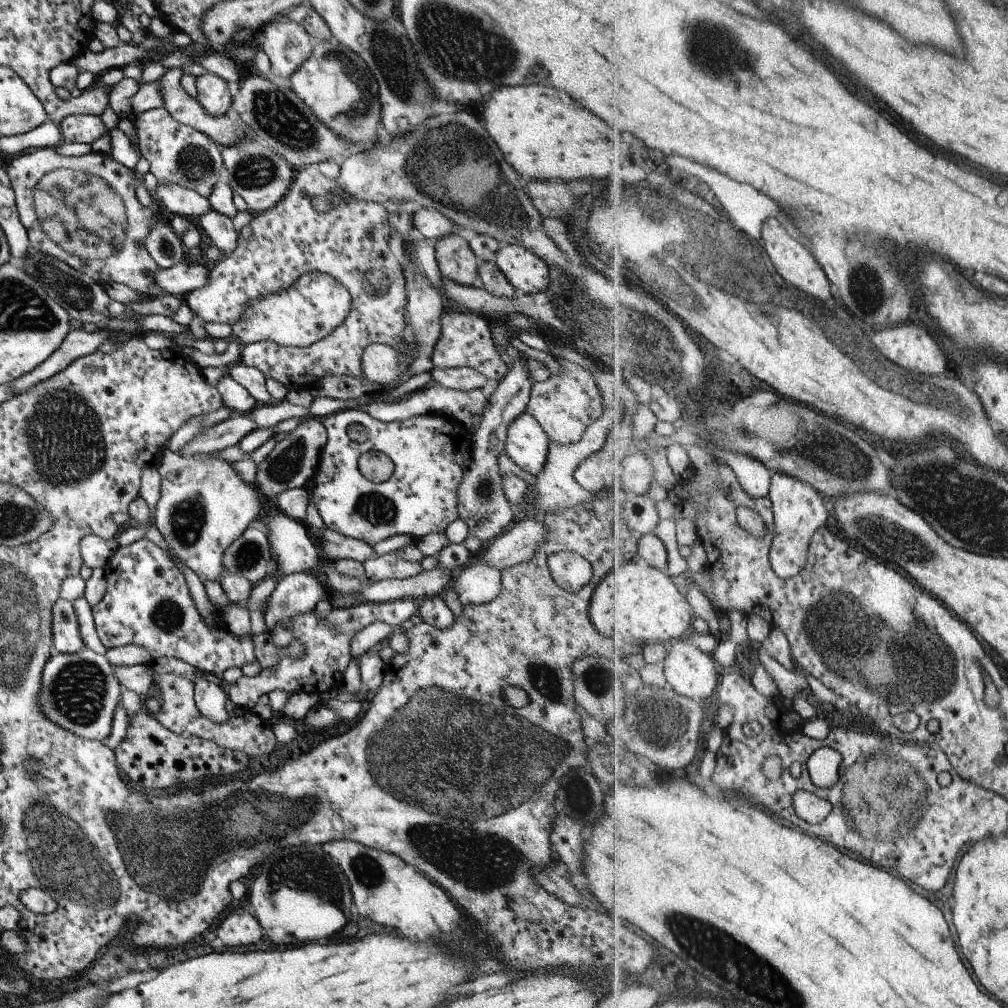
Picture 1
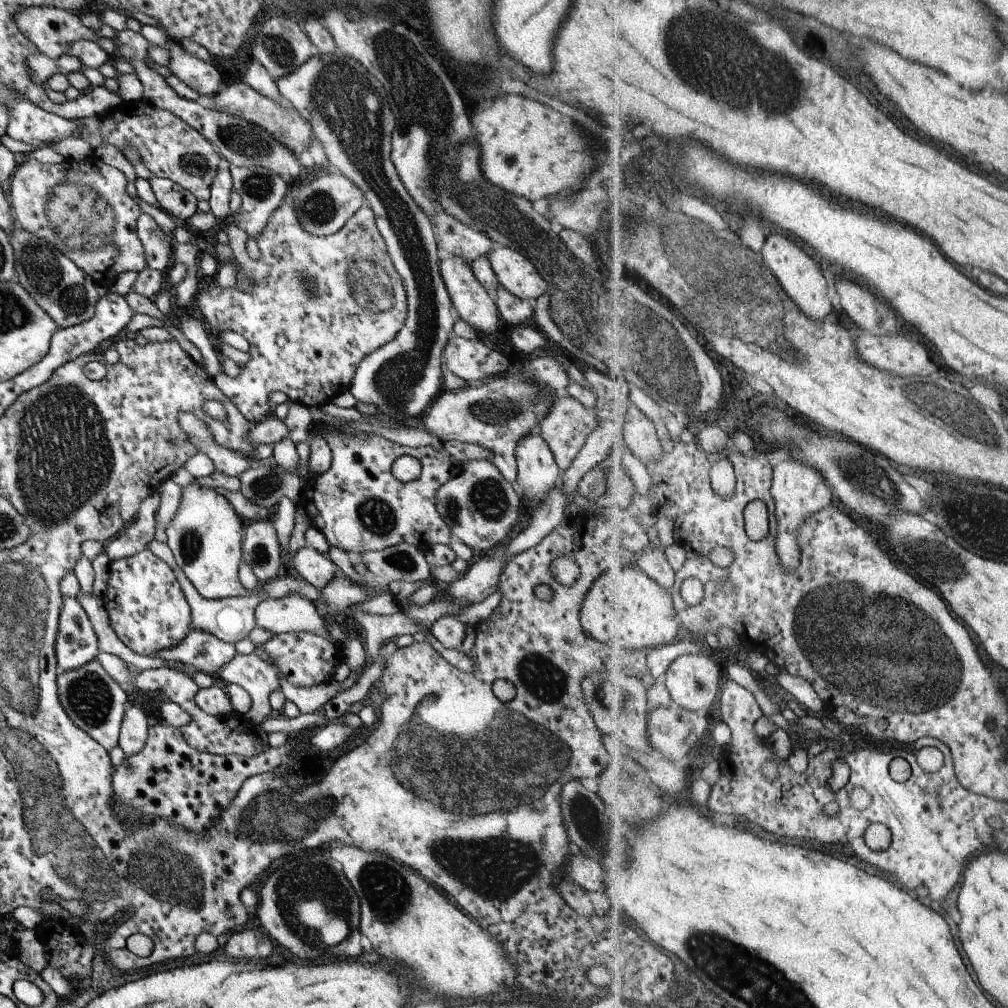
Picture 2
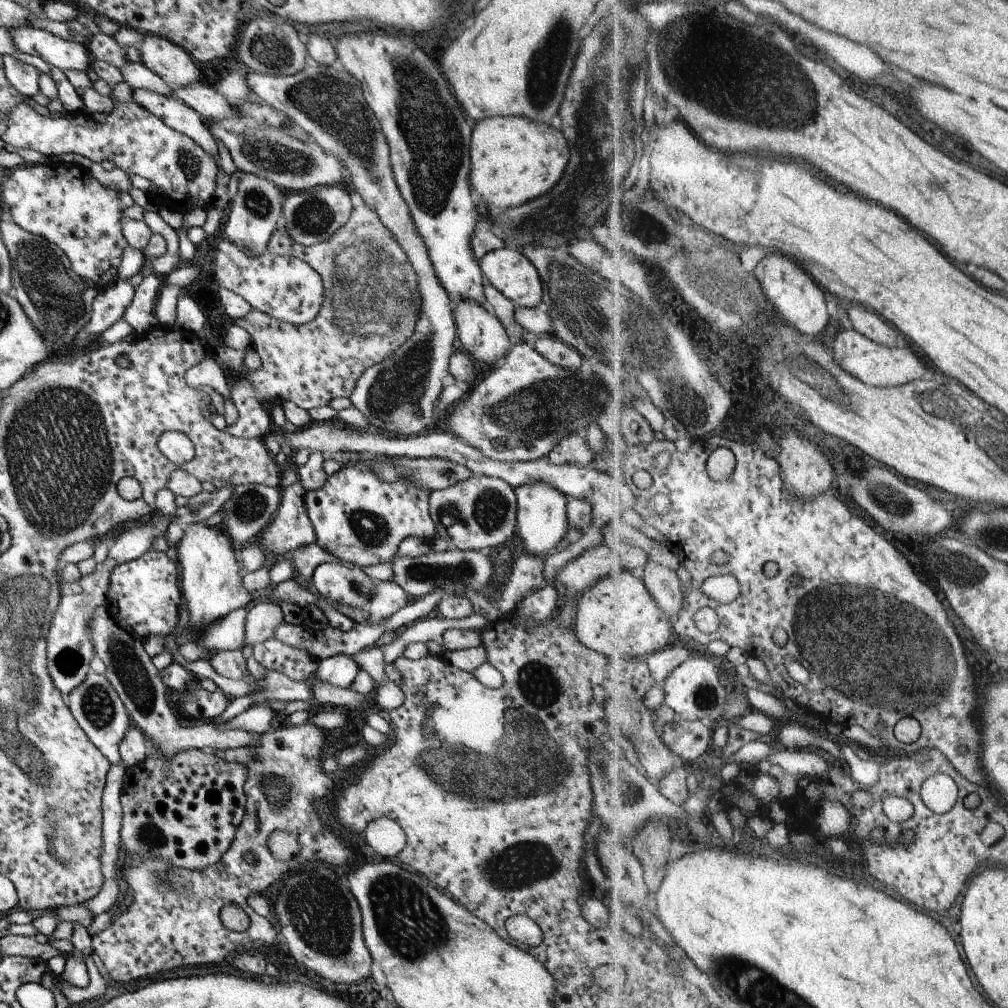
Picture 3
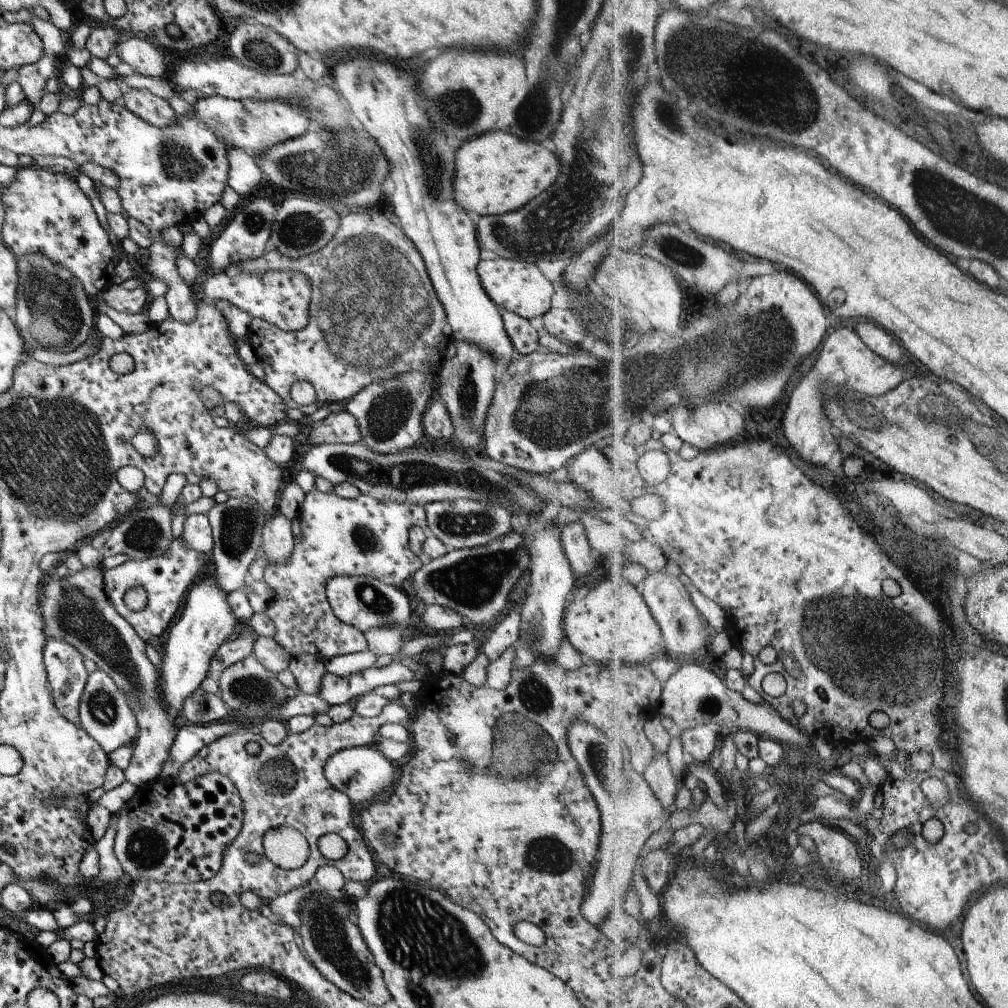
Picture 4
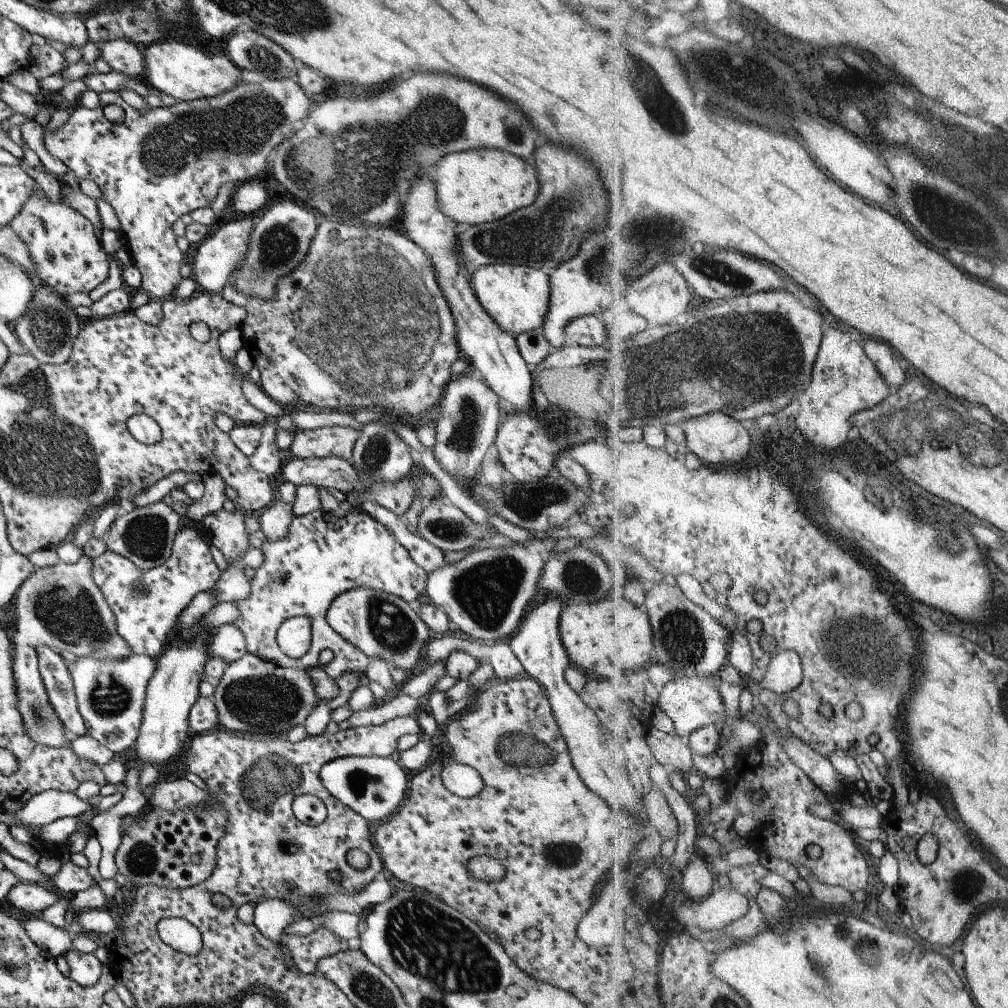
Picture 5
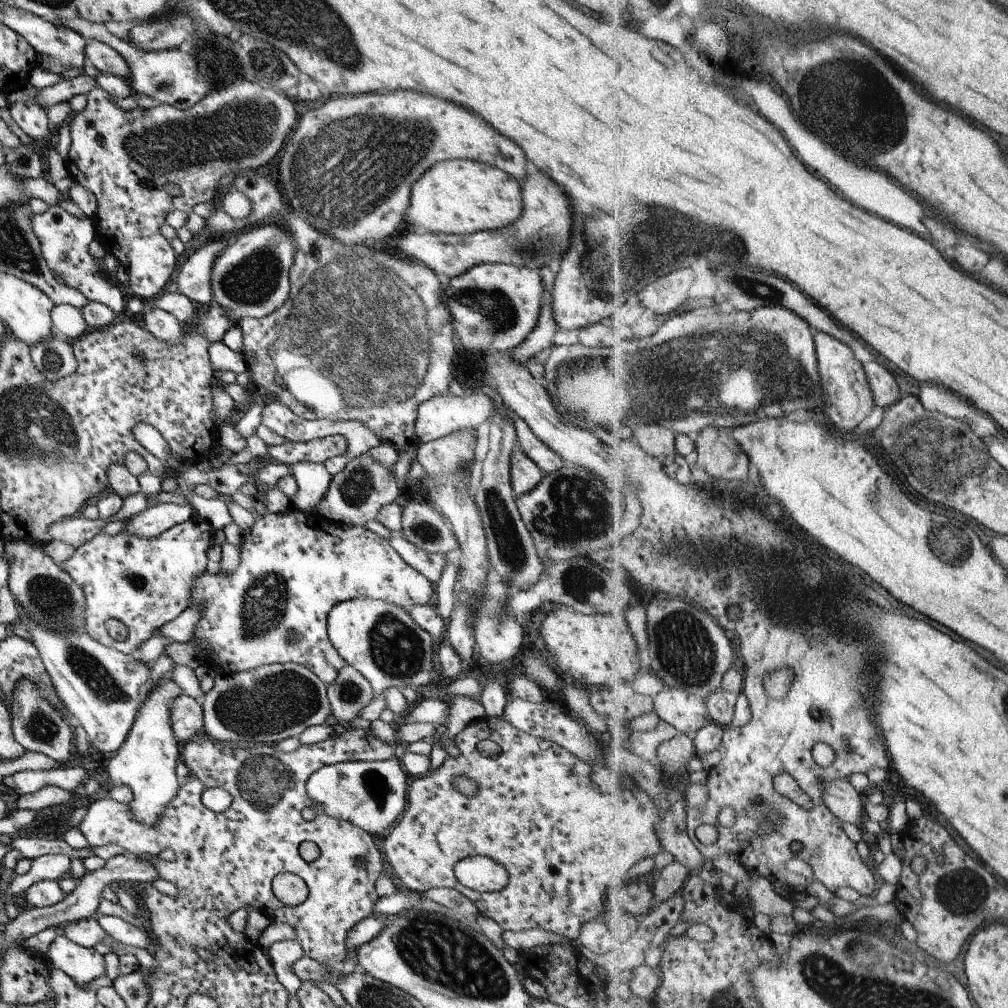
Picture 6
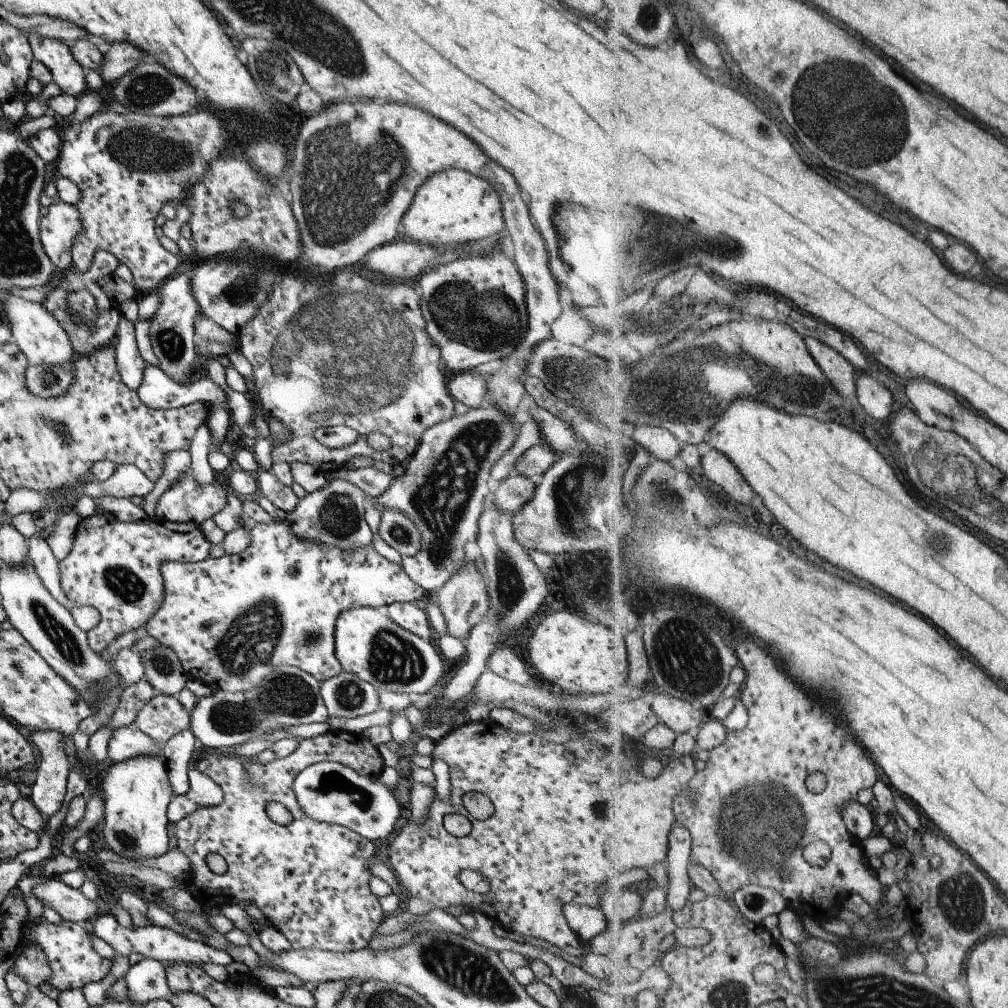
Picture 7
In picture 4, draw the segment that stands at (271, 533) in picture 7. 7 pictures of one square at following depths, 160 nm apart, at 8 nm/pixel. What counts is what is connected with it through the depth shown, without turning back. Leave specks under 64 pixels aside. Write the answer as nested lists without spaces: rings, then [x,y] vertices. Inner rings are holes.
[[[311,489],[304,495],[304,503],[298,519],[300,538],[294,541],[291,556],[286,563],[267,564],[262,572],[262,580],[273,588],[275,596],[266,604],[262,615],[267,615],[274,629],[273,639],[291,657],[301,653],[314,654],[323,662],[334,656],[366,650],[363,633],[355,627],[341,622],[332,613],[324,591],[326,582],[339,575],[361,575],[400,588],[399,585],[409,580],[411,573],[422,565],[408,547],[409,527],[419,527],[427,531],[426,516],[421,505],[380,501],[372,496],[360,493],[354,499],[339,497],[333,493],[322,493]]]

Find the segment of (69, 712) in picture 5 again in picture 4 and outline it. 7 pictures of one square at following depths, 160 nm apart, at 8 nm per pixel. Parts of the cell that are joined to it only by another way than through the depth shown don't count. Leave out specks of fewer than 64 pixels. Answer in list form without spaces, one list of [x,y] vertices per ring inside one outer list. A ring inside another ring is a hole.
[[[52,637],[44,640],[42,661],[55,708],[77,726],[79,699],[88,677],[83,659],[68,642]]]

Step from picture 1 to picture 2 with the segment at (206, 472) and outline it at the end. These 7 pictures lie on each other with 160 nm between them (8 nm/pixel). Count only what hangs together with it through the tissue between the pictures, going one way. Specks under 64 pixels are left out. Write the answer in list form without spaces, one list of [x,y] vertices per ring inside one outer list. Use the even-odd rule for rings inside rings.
[[[196,479],[182,486],[179,504],[164,530],[166,545],[176,565],[193,588],[206,599],[236,597],[248,593],[238,581],[241,525],[246,521],[235,513],[225,497],[215,492],[215,487],[208,487]]]

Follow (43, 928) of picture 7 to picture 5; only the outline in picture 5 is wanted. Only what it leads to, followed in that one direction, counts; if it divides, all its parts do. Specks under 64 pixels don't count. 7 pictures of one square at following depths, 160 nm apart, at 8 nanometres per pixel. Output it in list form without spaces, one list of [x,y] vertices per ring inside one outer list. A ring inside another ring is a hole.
[[[72,950],[63,954],[68,964],[67,975],[77,984],[91,986],[102,973],[102,964],[91,953]]]

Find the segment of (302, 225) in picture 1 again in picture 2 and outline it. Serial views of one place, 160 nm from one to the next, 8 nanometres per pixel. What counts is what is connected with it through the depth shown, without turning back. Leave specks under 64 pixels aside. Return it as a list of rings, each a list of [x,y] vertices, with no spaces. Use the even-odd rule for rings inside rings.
[[[285,199],[281,205],[275,208],[275,210],[272,210],[272,213],[260,230],[260,233],[254,236],[254,241],[260,252],[260,256],[257,260],[249,259],[247,252],[245,252],[245,242],[248,239],[248,234],[244,230],[237,228],[233,224],[225,229],[227,246],[231,249],[234,260],[240,267],[240,270],[246,273],[252,281],[252,287],[250,289],[239,290],[234,284],[234,286],[223,288],[219,286],[219,281],[215,282],[214,280],[214,282],[208,283],[203,290],[199,290],[195,295],[195,309],[197,310],[198,316],[203,317],[211,328],[215,328],[219,333],[226,330],[236,332],[243,336],[249,343],[247,352],[248,359],[245,364],[241,366],[240,373],[235,378],[229,378],[221,372],[213,377],[213,381],[215,386],[235,405],[235,408],[241,413],[241,416],[250,424],[259,422],[270,411],[267,406],[267,396],[269,396],[271,390],[283,392],[291,403],[299,403],[304,407],[320,407],[330,402],[339,392],[341,393],[348,390],[348,386],[350,385],[359,361],[365,357],[366,354],[372,353],[378,346],[388,343],[403,326],[406,317],[406,292],[404,291],[402,280],[389,258],[384,240],[381,238],[375,226],[374,220],[373,211],[369,207],[359,207],[355,211],[355,214],[352,214],[345,221],[345,224],[339,227],[339,230],[336,230],[332,235],[325,237],[315,236],[306,233],[306,230],[301,228],[291,200]],[[302,279],[310,279],[314,283],[314,291],[309,292]]]

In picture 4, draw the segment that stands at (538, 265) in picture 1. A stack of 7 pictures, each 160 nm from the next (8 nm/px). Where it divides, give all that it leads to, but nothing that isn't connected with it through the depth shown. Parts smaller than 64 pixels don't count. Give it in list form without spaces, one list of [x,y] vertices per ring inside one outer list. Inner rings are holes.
[[[491,257],[476,264],[476,271],[485,294],[498,308],[507,309],[524,319],[542,315],[551,308],[549,300],[553,296],[551,283],[533,263],[503,257]]]

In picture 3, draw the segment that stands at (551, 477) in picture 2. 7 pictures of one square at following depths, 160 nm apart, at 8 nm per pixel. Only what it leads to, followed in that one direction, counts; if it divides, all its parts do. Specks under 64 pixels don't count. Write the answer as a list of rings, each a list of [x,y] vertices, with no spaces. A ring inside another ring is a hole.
[[[531,481],[513,488],[516,498],[516,530],[514,538],[517,541],[517,550],[523,549],[525,553],[532,555],[550,554],[553,550],[559,548],[560,540],[565,540],[567,536],[566,522],[566,496],[554,486],[543,481]]]

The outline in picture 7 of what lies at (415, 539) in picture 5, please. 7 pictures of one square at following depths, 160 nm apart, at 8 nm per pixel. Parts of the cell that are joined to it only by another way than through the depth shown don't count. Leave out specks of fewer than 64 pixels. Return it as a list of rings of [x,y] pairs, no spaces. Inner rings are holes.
[[[483,404],[475,409],[469,409],[466,414],[435,423],[423,431],[415,452],[407,460],[405,473],[395,477],[381,496],[371,499],[370,508],[373,511],[383,508],[401,511],[419,529],[421,548],[413,556],[400,556],[400,567],[427,593],[427,597],[458,571],[465,560],[463,546],[475,540],[478,531],[477,519],[489,497],[489,469],[511,447],[513,437],[517,435],[517,427],[513,419],[509,419],[491,404]]]

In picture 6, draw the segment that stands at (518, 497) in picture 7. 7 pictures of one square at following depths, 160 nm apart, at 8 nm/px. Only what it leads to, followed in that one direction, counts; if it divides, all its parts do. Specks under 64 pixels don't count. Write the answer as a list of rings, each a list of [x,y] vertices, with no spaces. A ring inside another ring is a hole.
[[[518,446],[510,454],[510,481],[513,497],[531,490],[541,480],[541,469]]]

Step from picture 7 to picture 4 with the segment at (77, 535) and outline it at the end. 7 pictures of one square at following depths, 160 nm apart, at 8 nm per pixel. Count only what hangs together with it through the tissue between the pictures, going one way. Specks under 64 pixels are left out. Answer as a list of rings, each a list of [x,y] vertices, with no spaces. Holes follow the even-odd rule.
[[[173,539],[166,553],[145,560],[129,560],[118,566],[102,568],[102,581],[107,598],[117,614],[139,635],[146,644],[153,637],[163,638],[181,610],[183,598],[193,581],[205,578],[211,569],[211,558],[202,552],[185,548],[182,540]],[[133,586],[141,586],[147,593],[147,604],[139,611],[131,611],[123,603],[123,594]]]

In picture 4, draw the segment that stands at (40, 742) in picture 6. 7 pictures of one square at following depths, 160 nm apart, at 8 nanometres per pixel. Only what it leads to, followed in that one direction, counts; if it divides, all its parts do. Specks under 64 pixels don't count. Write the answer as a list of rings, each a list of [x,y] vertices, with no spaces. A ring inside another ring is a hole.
[[[82,567],[63,578],[49,575],[43,583],[39,600],[44,640],[52,637],[68,642],[85,659],[92,660],[99,670],[111,677],[134,714],[138,733],[131,744],[132,757],[129,764],[122,770],[124,780],[137,787],[141,783],[157,779],[162,764],[169,759],[179,720],[169,715],[162,703],[159,670],[145,654],[147,644],[117,614],[107,598],[102,581],[102,567]]]

